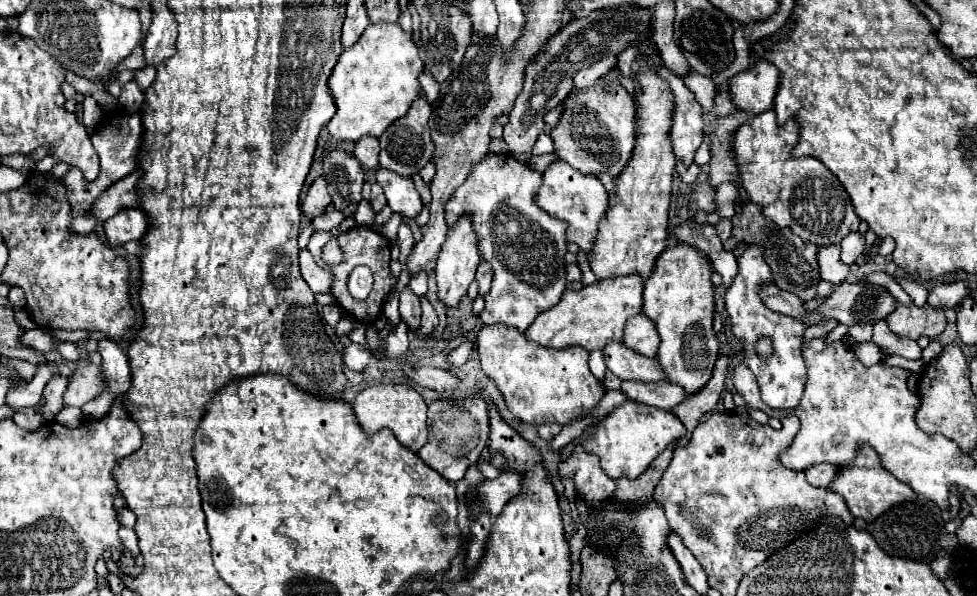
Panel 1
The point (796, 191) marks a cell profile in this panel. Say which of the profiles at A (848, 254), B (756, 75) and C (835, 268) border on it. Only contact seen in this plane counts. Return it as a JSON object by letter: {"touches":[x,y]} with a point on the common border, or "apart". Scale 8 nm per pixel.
{"A":{"touches":[847,235]},"B":{"touches":[763,111]},"C":{"touches":[828,244]}}

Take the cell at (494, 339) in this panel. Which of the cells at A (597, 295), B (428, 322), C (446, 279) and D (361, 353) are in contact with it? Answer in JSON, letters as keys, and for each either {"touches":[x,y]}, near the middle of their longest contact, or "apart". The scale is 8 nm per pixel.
{"A":{"touches":[554,348]},"B":"apart","C":"apart","D":"apart"}

